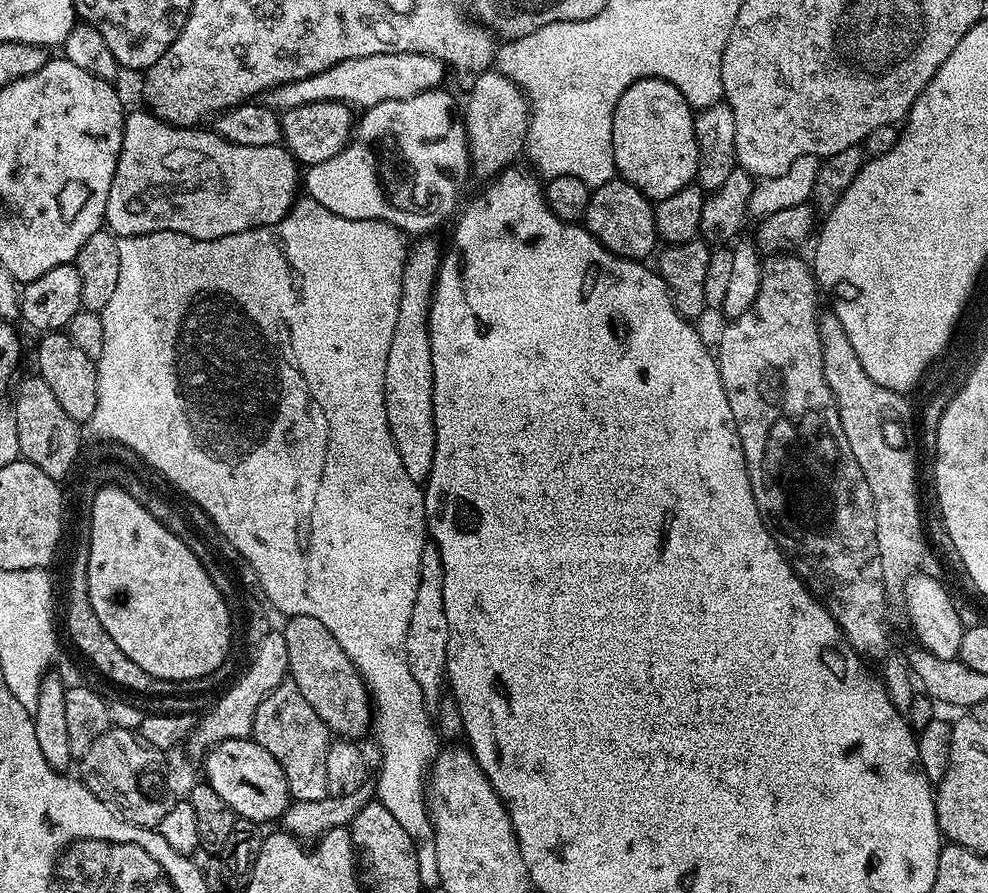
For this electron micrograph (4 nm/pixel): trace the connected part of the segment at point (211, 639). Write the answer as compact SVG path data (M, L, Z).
M100 486L93 498L91 517L91 532L89 534L89 596L90 604L94 608L94 613L98 616L98 621L102 622L107 634L114 638L115 645L118 646L127 658L136 662L148 674L153 681L158 680L200 680L203 676L208 676L211 672L216 672L224 664L224 659L228 656L228 651L232 648L232 616L228 613L229 601L224 599L218 592L214 582L211 581L204 564L182 542L173 532L166 530L158 518L154 518L127 493L125 488L119 486Z

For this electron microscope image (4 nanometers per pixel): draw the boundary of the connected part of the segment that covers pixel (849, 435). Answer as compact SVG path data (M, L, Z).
M835 311L819 313L818 338L822 342L822 374L826 374L826 386L830 386L830 394L834 394L838 418L842 418L842 434L846 434L846 442L850 442L850 454L854 454L854 462L862 466L866 486L870 486L874 498L884 595L889 605L900 606L904 603L904 587L909 577L919 573L928 556L930 558L918 478L916 482L916 460L906 449L888 441L888 427L908 420L908 404L904 401L907 399L899 392L878 386L878 382L866 374Z

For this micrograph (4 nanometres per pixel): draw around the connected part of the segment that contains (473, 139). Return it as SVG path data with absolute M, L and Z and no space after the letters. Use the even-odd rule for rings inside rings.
M489 70L475 77L468 101L462 108L462 119L468 139L468 159L473 177L494 178L513 163L516 155L523 153L528 138L530 109L523 88L519 88L509 76Z

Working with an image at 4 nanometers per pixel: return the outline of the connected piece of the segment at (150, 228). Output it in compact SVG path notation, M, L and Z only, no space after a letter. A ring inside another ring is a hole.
M129 111L124 117L122 150L118 154L118 166L114 170L114 182L110 182L104 211L104 224L113 236L181 232L195 240L213 240L242 234L251 228L269 228L291 212L298 199L296 187L301 187L302 172L287 148L280 144L238 146L226 142L226 138L207 127L167 124L151 111L143 111Z

